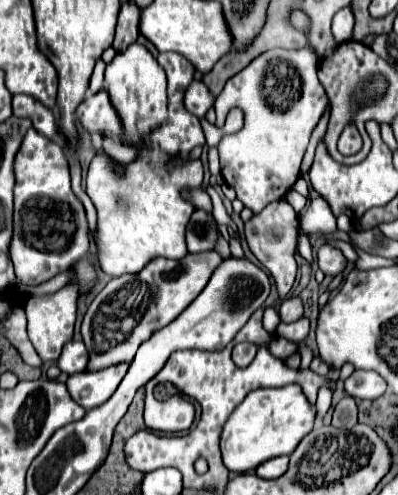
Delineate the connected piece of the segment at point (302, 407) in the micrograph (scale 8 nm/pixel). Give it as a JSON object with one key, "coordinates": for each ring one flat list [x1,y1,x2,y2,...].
{"coordinates":[[292,383,278,389,256,389,236,407,234,415,226,421,226,427,222,431,222,459,224,465,234,473,246,473,254,471,260,463,290,455,304,435,308,435,314,429,314,405,304,395,302,387]]}

